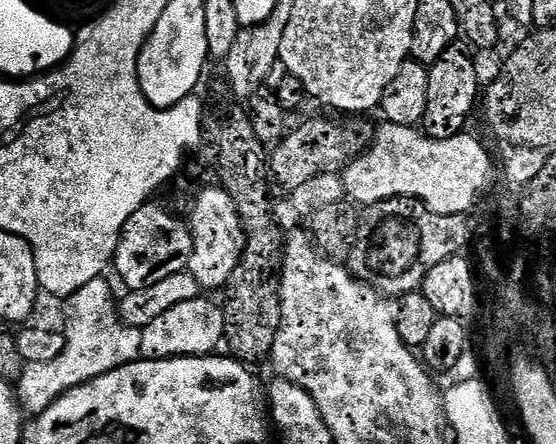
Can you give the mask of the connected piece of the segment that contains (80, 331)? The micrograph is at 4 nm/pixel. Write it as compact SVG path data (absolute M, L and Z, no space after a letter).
M104 277L94 278L93 281L88 282L83 288L78 289L77 292L62 301L63 325L61 325L61 328L66 336L64 351L55 360L45 363L26 363L24 365L17 383L17 401L26 413L28 410L28 415L44 414L56 400L63 394L69 393L73 388L140 359L141 340L143 339L142 329L137 326L125 325L120 320L118 301L116 295L113 296L107 281L108 279Z

